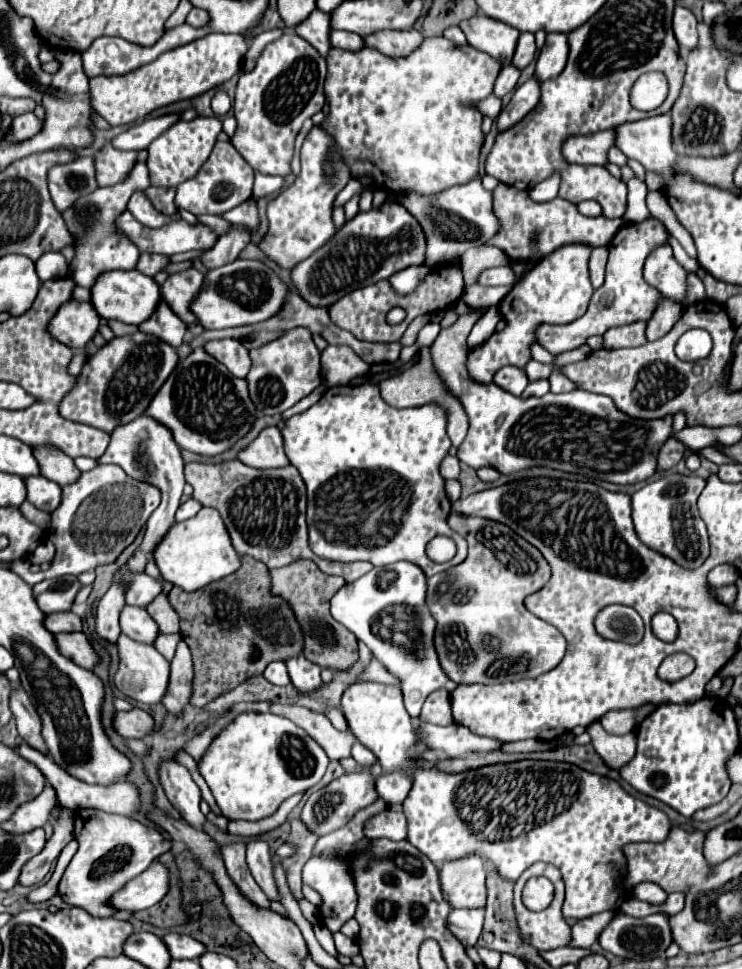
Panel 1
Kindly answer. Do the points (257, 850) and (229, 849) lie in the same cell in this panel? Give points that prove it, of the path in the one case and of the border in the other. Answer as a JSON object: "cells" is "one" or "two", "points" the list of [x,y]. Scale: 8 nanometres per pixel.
{"cells":"two","points":[[247,842],[246,862],[248,863],[248,868],[258,886],[262,888],[263,893],[266,893],[269,901]]}

